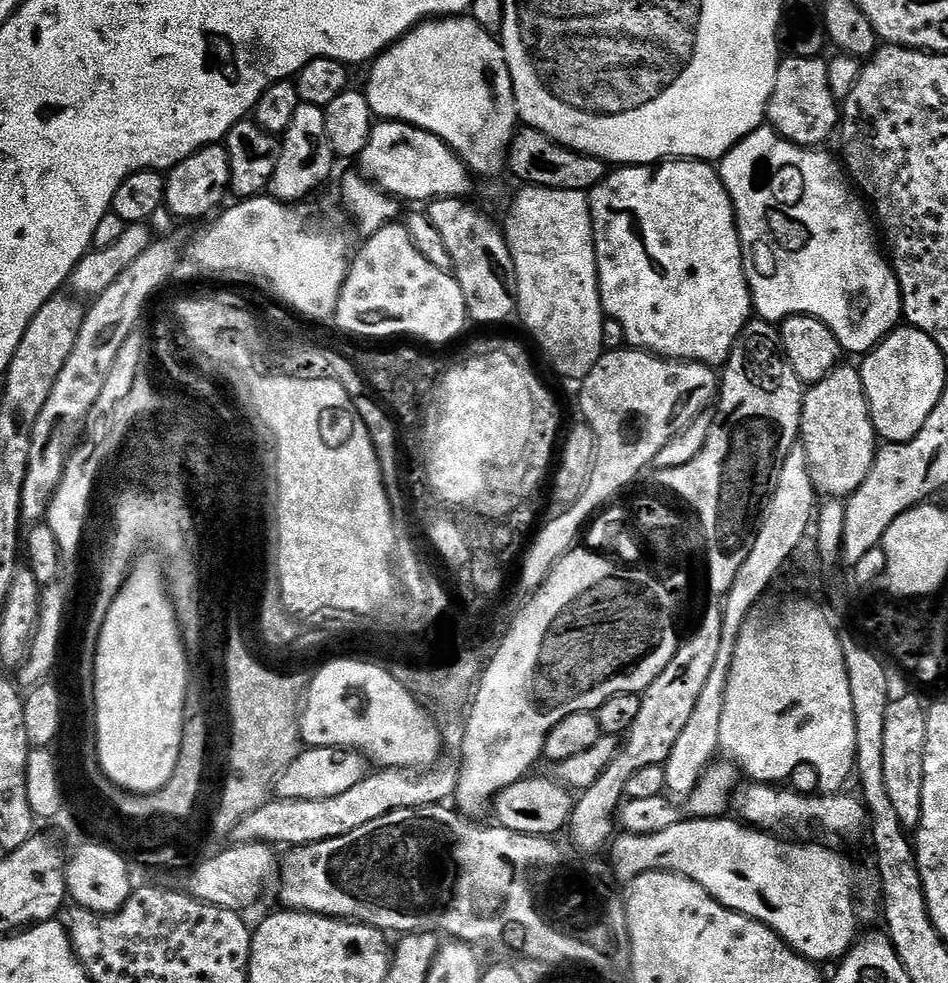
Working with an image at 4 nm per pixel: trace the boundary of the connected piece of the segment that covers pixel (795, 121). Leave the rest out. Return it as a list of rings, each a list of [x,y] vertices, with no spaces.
[[[817,57],[781,59],[766,120],[782,138],[798,146],[814,148],[823,145],[823,140],[838,128],[838,101],[830,90],[827,63]]]

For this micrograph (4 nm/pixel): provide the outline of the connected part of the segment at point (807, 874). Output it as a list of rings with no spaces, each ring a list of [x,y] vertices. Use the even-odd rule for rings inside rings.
[[[684,818],[681,819],[679,822],[671,824],[670,826],[666,826],[662,830],[658,830],[654,834],[620,834],[615,837],[614,843],[611,845],[612,848],[612,860],[610,859],[610,867],[615,873],[617,877],[621,881],[624,882],[631,882],[634,877],[641,876],[642,874],[646,874],[647,872],[677,872],[678,874],[682,874],[686,878],[690,878],[694,882],[698,882],[698,886],[702,886],[702,890],[706,890],[709,892],[713,898],[716,899],[718,903],[722,905],[723,908],[729,908],[730,910],[734,910],[738,914],[742,914],[743,916],[748,916],[752,920],[757,920],[758,922],[762,922],[764,925],[766,925],[770,930],[774,930],[779,934],[780,937],[782,937],[785,942],[789,946],[793,948],[802,958],[806,958],[807,960],[811,960],[813,964],[817,966],[824,966],[824,963],[827,962],[827,960],[833,960],[833,962],[839,962],[843,960],[844,955],[848,953],[848,951],[852,948],[853,944],[856,943],[858,939],[858,931],[856,932],[856,927],[859,926],[860,920],[858,917],[856,917],[856,868],[854,865],[851,864],[848,860],[843,860],[842,857],[839,856],[838,853],[835,852],[832,848],[827,848],[824,844],[787,844],[784,840],[779,840],[779,835],[773,834],[771,831],[768,830],[757,830],[751,826],[745,826],[739,819],[731,818],[732,820],[728,820],[729,818],[717,818],[714,820],[698,820],[695,818]]]

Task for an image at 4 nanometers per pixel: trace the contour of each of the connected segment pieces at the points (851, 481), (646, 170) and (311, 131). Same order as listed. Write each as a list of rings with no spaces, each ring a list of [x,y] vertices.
[[[841,363],[805,391],[798,440],[810,462],[812,485],[821,497],[847,498],[866,482],[876,457],[878,437],[868,413],[859,367]]]
[[[669,158],[659,167],[620,166],[609,171],[605,180],[592,189],[588,204],[592,207],[592,233],[596,243],[596,273],[600,283],[600,301],[605,317],[618,321],[622,326],[625,341],[641,352],[663,356],[666,360],[691,360],[709,366],[722,366],[727,362],[734,342],[743,334],[749,320],[753,319],[754,309],[748,279],[744,273],[744,255],[736,225],[736,211],[719,171],[711,163],[695,158]]]
[[[302,104],[294,110],[294,119],[282,133],[278,167],[274,169],[274,178],[270,178],[268,192],[273,200],[284,204],[298,204],[307,201],[311,192],[316,192],[332,176],[332,163],[337,163],[336,152],[326,138],[326,114],[323,108],[313,104]]]

